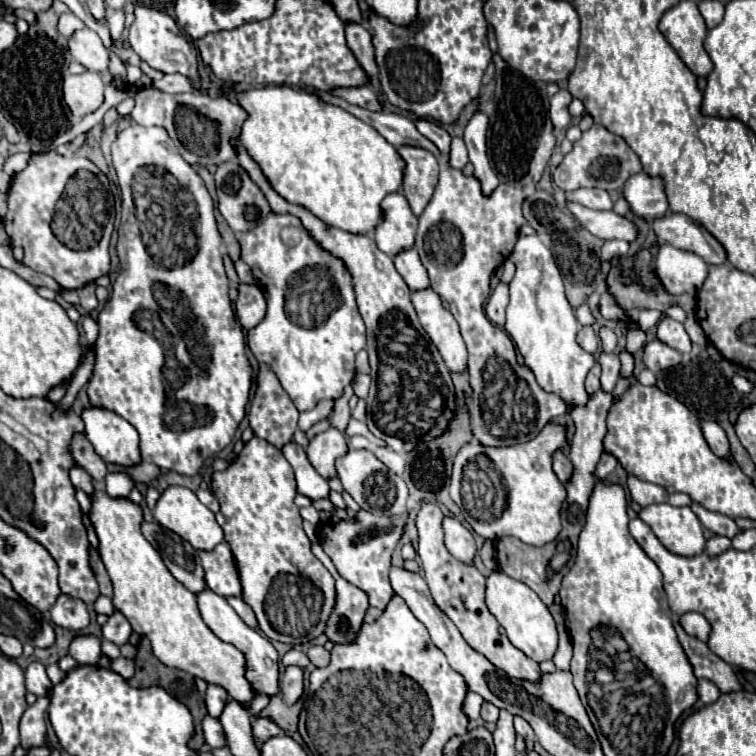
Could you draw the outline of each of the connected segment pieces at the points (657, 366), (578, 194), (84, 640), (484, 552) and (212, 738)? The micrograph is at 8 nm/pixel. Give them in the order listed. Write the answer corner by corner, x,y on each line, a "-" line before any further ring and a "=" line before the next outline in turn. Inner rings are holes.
651,340
645,344
643,362
651,372
661,372
665,368
677,366
681,362
681,354
659,340
=
583,188
583,190
565,192
565,198
571,202
579,202
581,206
587,206
593,210
611,210
613,208
609,194
599,188
=
81,634
71,640
69,656
73,656
79,664
97,664
101,658
101,638
93,634
=
486,540
478,553
484,565
492,571
497,565
494,542
=
205,716
203,720
203,734
205,734
205,742
211,748
223,748
225,746
225,732
219,720

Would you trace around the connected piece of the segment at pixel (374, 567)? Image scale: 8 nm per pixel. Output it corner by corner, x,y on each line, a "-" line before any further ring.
359,510
355,520
339,520
339,522
321,522
323,526
317,528
319,544
323,546
325,554
331,556
337,572
363,590
369,598
369,604
381,610
385,609
389,598
393,596
393,588
389,584
389,568
391,568
391,554
405,532
407,512
395,518
375,516
371,512

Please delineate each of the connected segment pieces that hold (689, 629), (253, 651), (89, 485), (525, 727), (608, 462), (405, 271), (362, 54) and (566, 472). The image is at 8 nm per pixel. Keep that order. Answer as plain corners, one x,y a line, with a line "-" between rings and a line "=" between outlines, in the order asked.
687,612
679,618
681,626
685,628
685,632
689,636
695,636
699,638
701,642
707,642
709,640
709,634
711,634
711,624
707,622
707,618
703,618
703,614
699,612
=
201,590
197,594
197,604
199,604
199,612
205,620
205,624
213,630
215,636
219,636
223,642
231,642
233,646
237,646
243,654
245,654
245,660
247,660
247,678
249,682
253,684
253,688
257,690
257,694
277,694
279,688
277,688
277,678
279,678
279,656
277,656
277,650
273,648
273,644
261,636
257,630
250,628
237,616
237,612
229,606
227,598
215,594
213,590
=
73,466
69,474
71,474
71,482
73,482
79,490
83,490
87,496
91,496
91,494
95,492
95,482
93,482
93,478
91,478
85,470
81,470
79,466
=
515,716
515,730
517,730
517,734
525,736
525,740
527,740
527,750
531,750
531,748
533,748
533,742
535,742
535,734
533,734
529,722
527,722
525,718
=
601,454
601,460
599,460
599,464
597,464
597,468
595,468
595,478
597,480
607,480
609,478
609,474
615,470
615,466
617,466
617,460
611,456
611,454
=
415,248
399,252
399,254
393,258
393,262
395,262
397,272
403,276
405,284
409,286
409,290
411,290
411,292
429,288
427,270
425,270
425,266
421,264
419,254
417,254
417,250
415,250
=
347,22
345,24
345,36
347,36
347,44
353,50
355,58
359,60
359,64
367,72
371,86
379,90
379,78
377,78
377,66
375,66
375,48
371,42
371,32
359,22
=
559,450
557,454
555,454
555,458
553,458
553,470
555,470
555,474
559,476
559,480
561,482
569,482
571,480
571,474
573,474
573,466
571,466
571,460

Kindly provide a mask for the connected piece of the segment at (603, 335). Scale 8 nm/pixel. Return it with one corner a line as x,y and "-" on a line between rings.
601,326
599,338
601,338
601,344
603,344
603,350
605,350
605,352
613,352
613,350
615,350
615,346
617,346
617,336
615,336
615,332
613,332
611,328

